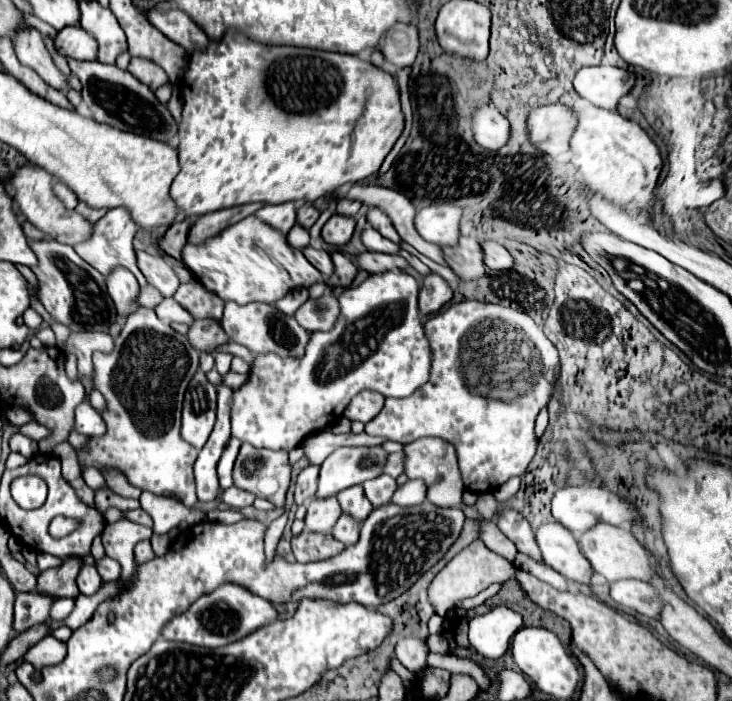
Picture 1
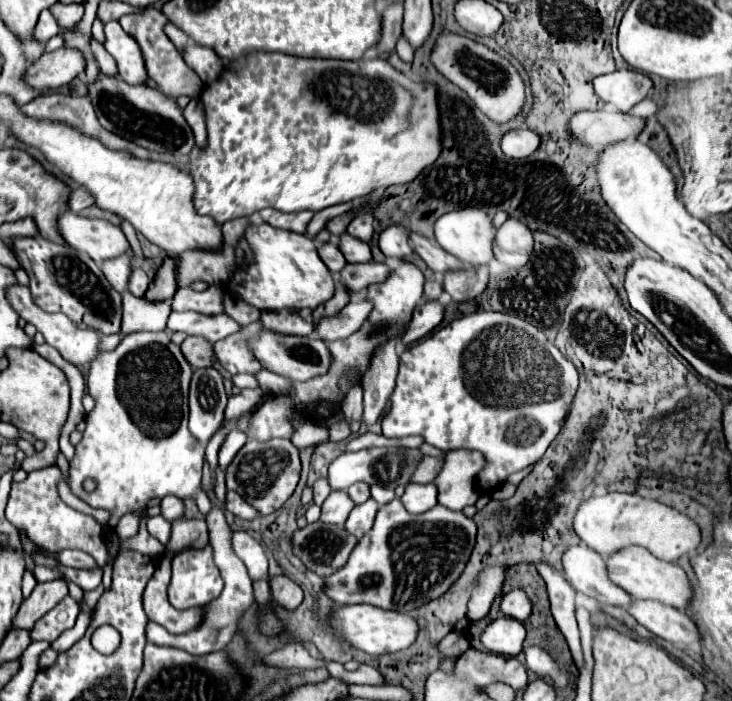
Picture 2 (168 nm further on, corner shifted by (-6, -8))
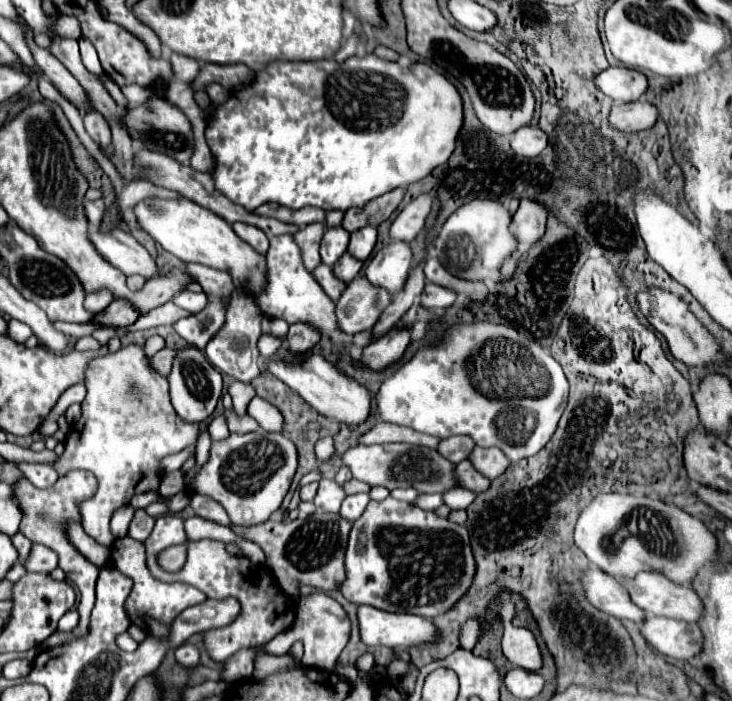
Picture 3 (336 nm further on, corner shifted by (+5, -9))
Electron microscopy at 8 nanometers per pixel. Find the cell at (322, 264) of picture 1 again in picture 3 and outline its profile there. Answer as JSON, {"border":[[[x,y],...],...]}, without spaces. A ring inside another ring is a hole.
{"border":[[[331,227],[321,241],[321,259],[325,265],[333,265],[349,245],[349,231],[341,227]]]}

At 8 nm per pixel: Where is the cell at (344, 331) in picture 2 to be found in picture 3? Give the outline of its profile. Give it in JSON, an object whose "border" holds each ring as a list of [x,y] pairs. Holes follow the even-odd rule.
{"border":[[[357,277],[347,285],[345,293],[337,301],[339,327],[347,335],[371,329],[391,301],[393,297],[389,297],[385,289],[369,285],[367,277]]]}

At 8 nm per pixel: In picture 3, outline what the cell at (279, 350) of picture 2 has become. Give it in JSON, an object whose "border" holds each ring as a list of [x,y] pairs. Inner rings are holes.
{"border":[[[311,355],[301,363],[273,361],[273,363],[269,363],[269,371],[277,379],[281,379],[285,385],[289,385],[295,393],[299,393],[313,409],[317,409],[321,415],[325,415],[329,419],[337,419],[339,423],[347,423],[347,425],[361,425],[371,415],[369,391],[365,387],[361,387],[355,379],[349,379],[343,373],[339,373],[321,355]]]}

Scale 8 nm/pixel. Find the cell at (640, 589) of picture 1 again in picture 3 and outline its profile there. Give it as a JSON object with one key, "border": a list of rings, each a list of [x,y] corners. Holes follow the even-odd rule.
{"border":[[[647,615],[641,625],[641,633],[651,647],[673,659],[691,659],[703,647],[701,629],[697,623]]]}

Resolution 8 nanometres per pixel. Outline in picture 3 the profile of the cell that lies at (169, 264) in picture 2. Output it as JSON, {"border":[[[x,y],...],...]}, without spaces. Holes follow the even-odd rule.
{"border":[[[113,301],[107,309],[103,309],[101,313],[97,313],[97,325],[101,327],[127,327],[133,325],[137,321],[137,311],[133,309],[133,305],[129,305],[127,301]]]}

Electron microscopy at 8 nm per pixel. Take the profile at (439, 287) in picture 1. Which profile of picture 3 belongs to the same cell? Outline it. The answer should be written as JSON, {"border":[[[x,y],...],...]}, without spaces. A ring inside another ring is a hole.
{"border":[[[391,329],[389,333],[385,333],[385,337],[381,337],[381,341],[373,341],[363,349],[359,365],[371,371],[383,371],[403,357],[409,341],[409,329]]]}

